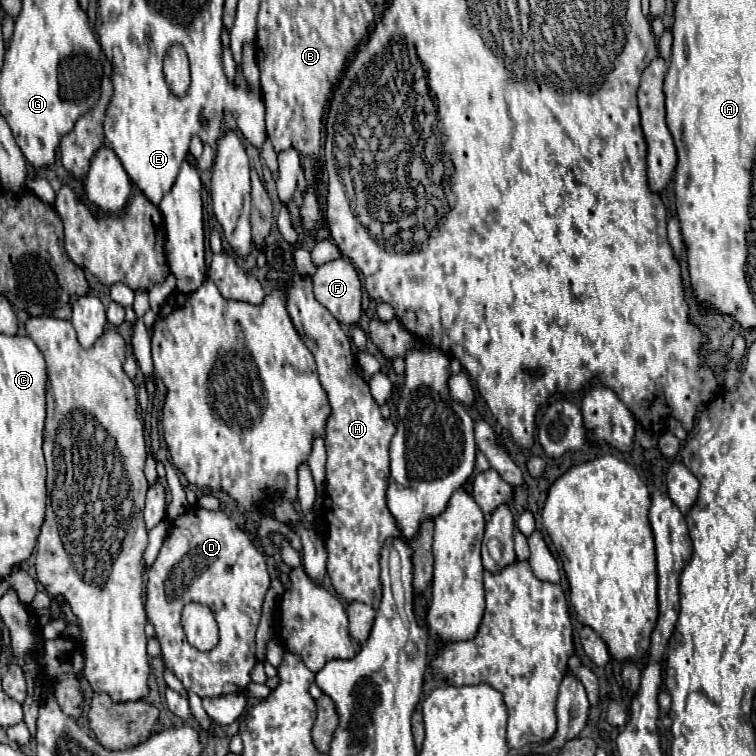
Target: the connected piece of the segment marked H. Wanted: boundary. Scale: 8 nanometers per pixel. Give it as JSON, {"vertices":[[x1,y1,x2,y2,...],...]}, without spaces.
{"vertices":[[295,276,291,286,287,288,287,310,289,316,305,342,305,346,313,352,317,362,317,372,323,390,327,392,331,404,331,416,325,426,325,446,327,446,327,478,325,478,325,516,329,522,329,534,325,540,327,550,327,572,337,594,347,602,365,602,373,608,381,602,381,548,387,538,399,538,401,530,387,508,387,484,389,484,389,444,395,434,395,426,391,420,385,420,379,412,379,404,373,400,369,392,369,384,359,376,355,356,351,350,351,342,347,334,341,330,335,316,315,300,311,280,303,276]]}

